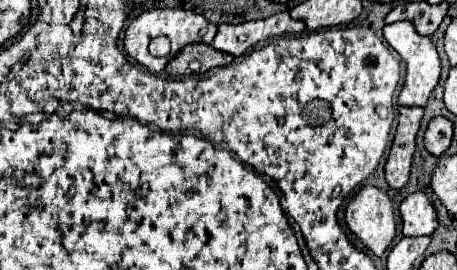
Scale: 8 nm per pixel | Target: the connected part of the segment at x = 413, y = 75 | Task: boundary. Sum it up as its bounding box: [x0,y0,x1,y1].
[384,22,440,106]

